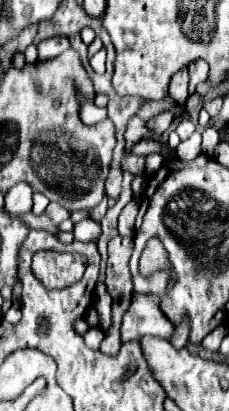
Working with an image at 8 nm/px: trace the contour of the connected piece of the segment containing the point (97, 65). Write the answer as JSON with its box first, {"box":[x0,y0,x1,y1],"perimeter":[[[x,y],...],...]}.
{"box":[90,47,106,74],"perimeter":[[[102,47],[93,57],[90,59],[90,65],[92,69],[99,74],[105,71],[105,61],[106,61],[106,49]]]}

